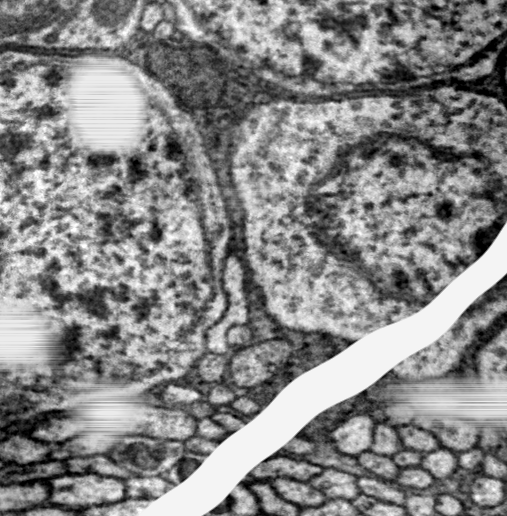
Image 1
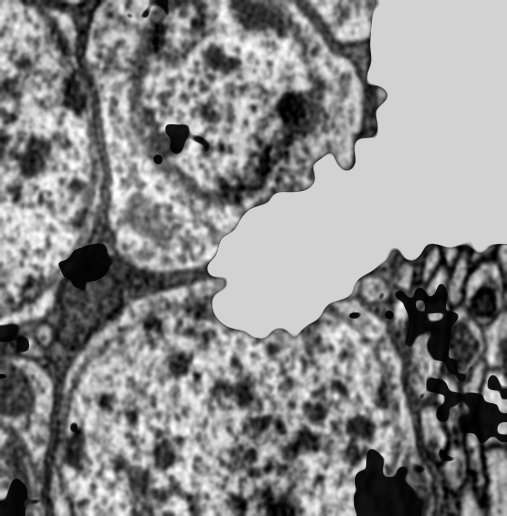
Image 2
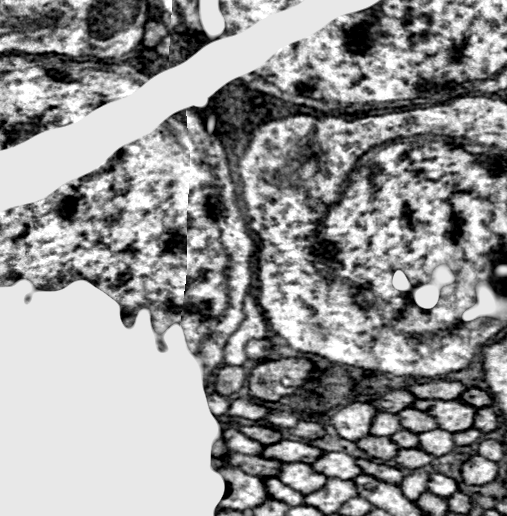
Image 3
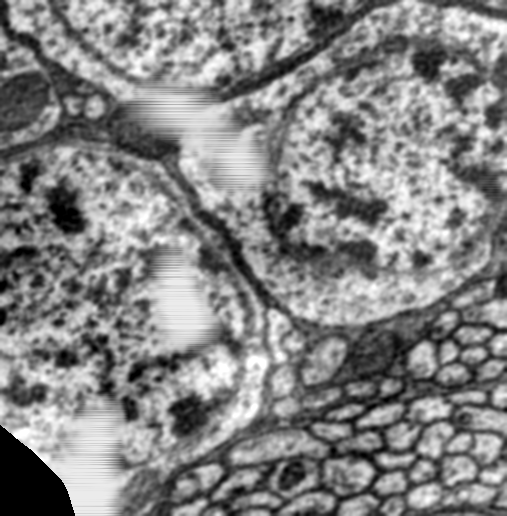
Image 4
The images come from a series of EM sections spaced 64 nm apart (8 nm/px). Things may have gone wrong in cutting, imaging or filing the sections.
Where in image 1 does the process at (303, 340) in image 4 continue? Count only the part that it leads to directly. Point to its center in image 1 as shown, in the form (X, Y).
(238, 335)

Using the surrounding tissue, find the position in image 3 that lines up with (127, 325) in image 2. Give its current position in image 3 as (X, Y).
(194, 138)

